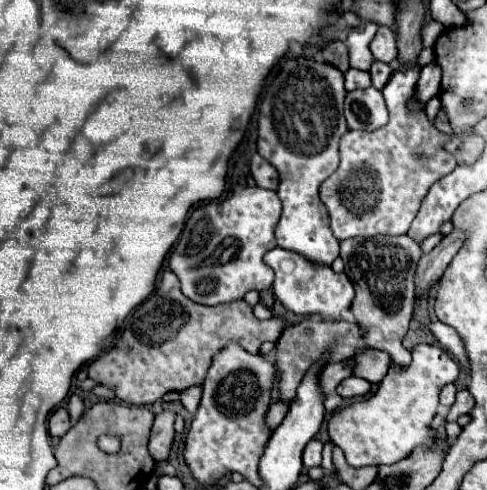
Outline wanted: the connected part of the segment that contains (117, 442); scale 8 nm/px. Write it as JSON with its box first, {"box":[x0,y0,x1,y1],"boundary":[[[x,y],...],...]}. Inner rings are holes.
{"box":[99,435,121,453],"boundary":[[[101,435],[99,437],[99,449],[107,451],[107,453],[115,453],[121,447],[121,439],[115,435]]]}

